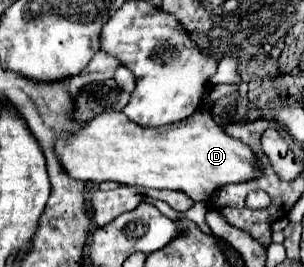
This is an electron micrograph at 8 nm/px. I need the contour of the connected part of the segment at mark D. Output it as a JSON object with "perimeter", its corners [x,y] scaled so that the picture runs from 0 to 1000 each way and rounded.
{"perimeter":[[[684,404],[645,412],[612,449],[533,479],[454,479],[401,419],[336,419],[296,457],[283,457],[263,494],[230,509],[230,524],[191,524],[184,569],[211,637],[250,674],[276,674],[276,682],[368,674],[421,697],[592,712],[618,727],[638,757],[671,757],[704,712],[730,704],[737,689],[816,682],[855,659],[855,599],[842,569],[816,539],[796,539],[796,524],[750,509],[737,494],[737,464],[717,457]]]}

